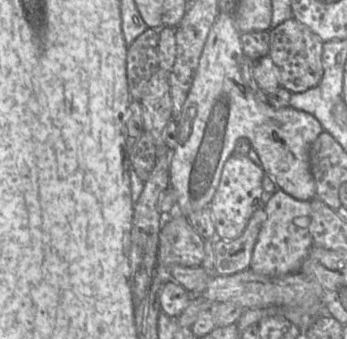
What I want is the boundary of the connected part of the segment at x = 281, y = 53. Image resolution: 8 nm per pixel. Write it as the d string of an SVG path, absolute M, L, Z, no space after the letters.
M290 18L269 30L270 47L268 56L273 61L280 87L291 93L304 92L317 86L323 75L322 40L306 25Z

